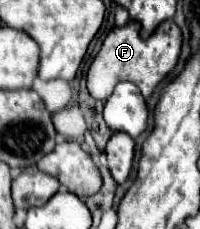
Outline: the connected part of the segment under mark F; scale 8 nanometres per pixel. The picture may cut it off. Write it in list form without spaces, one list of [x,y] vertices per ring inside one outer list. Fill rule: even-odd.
[[[172,19],[162,21],[162,25],[158,25],[158,29],[148,39],[142,39],[138,35],[138,23],[136,21],[130,21],[124,27],[114,27],[106,35],[100,53],[96,55],[96,59],[92,61],[92,65],[88,69],[90,95],[94,99],[106,101],[112,95],[116,83],[130,81],[142,91],[144,99],[148,99],[152,95],[152,91],[156,89],[156,85],[176,67],[178,55],[180,55],[180,45],[182,45],[180,27]]]

